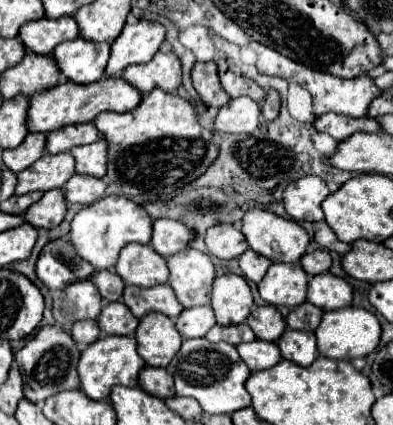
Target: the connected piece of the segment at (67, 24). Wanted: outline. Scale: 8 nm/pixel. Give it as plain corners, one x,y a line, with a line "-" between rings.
45,17
39,21
29,21
19,29
21,43
37,55
49,55
55,45
77,37
79,29
73,17
59,17
57,21

